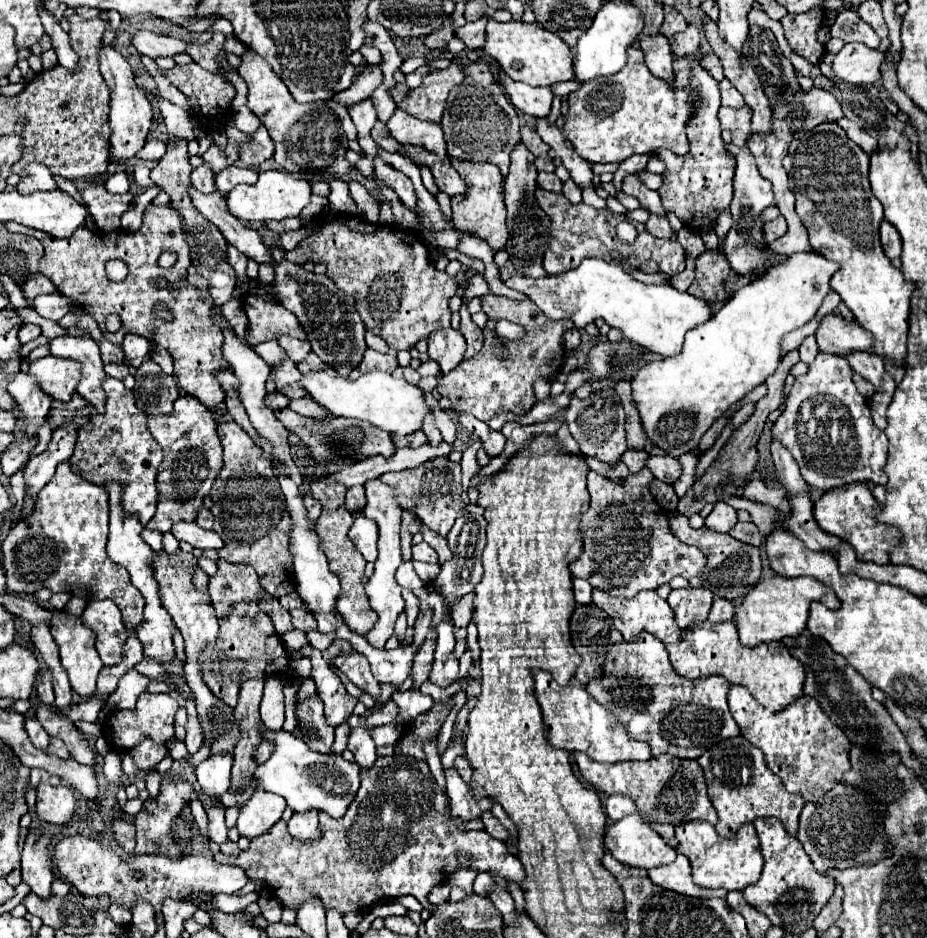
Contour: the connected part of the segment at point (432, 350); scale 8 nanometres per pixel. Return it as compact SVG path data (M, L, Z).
M452 326L434 330L428 338L428 356L440 364L444 374L454 370L462 362L464 350L466 350L466 340L462 332L454 330Z

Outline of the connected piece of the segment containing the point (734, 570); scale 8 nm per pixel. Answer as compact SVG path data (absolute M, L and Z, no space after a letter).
M672 516L670 530L676 534L678 540L682 540L684 544L694 544L706 554L708 564L700 578L702 578L704 588L710 588L716 598L738 600L738 598L744 598L758 584L760 572L762 572L762 560L760 560L760 550L756 546L744 544L744 542L732 538L730 534L712 532L706 526L700 530L694 530L694 528L690 528L686 516Z

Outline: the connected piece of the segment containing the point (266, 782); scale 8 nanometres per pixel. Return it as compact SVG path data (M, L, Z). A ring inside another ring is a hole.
M262 726L262 736L268 740L274 740L276 744L270 760L258 766L254 772L254 778L262 786L262 790L282 794L288 806L292 808L292 812L302 814L308 810L324 810L334 818L346 812L350 800L354 800L358 786L360 786L360 778L358 778L360 766L358 764L354 764L354 770L352 770L352 764L344 762L342 756L312 752L304 740L284 730L266 732L266 728Z

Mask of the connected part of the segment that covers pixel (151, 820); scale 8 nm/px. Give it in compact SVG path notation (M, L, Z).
M164 780L160 786L160 794L154 800L144 802L142 812L136 816L136 852L138 854L166 854L166 856L182 856L180 846L172 840L172 820L180 816L180 810L186 802L196 798L194 788L186 780Z

